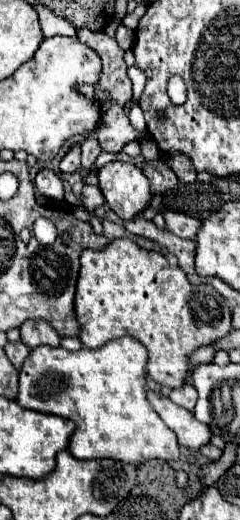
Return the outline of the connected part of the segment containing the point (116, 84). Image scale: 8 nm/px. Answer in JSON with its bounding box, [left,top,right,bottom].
[76,28,132,110]

